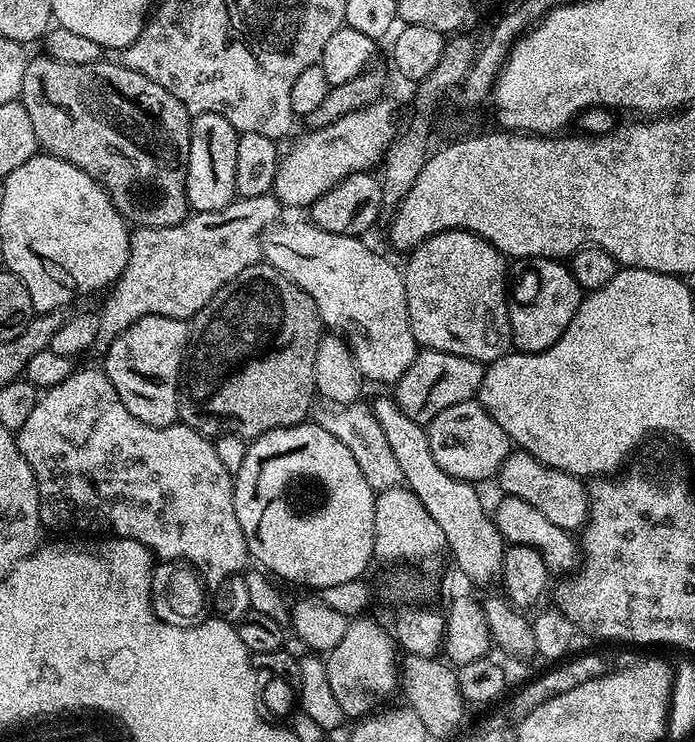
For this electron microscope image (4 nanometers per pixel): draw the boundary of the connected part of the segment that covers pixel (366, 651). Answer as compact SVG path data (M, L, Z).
M356 618L346 630L346 638L338 642L334 651L324 660L326 675L330 680L331 693L342 706L345 717L363 718L379 709L383 700L388 700L398 688L398 645L391 631L372 620Z

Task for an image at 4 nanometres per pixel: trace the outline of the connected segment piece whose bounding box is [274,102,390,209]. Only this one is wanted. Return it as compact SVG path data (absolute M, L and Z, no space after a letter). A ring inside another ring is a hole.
M377 102L366 106L362 110L354 110L354 114L346 114L346 118L338 118L325 128L313 128L305 131L305 136L300 136L292 144L289 152L283 153L280 168L276 171L274 195L281 205L292 208L307 209L315 200L320 198L326 190L330 190L338 182L345 180L352 172L366 172L376 167L383 161L384 153L390 143L388 132L388 108L384 102Z

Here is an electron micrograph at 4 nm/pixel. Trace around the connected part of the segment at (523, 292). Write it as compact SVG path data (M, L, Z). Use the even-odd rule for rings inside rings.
M536 258L532 269L520 280L520 285L510 292L510 330L512 347L518 352L545 352L570 326L582 299L582 289L574 278L571 267L556 258Z

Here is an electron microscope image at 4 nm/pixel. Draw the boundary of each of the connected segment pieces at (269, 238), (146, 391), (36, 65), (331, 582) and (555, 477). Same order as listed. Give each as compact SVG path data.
M311 222L283 224L265 231L262 237L263 259L310 294L320 315L321 325L348 343L348 349L352 351L365 381L377 380L380 384L395 385L402 374L406 374L418 351L416 339L410 330L403 271L395 268L386 257L379 256L374 249L367 248L361 237L330 234Z
M150 314L146 318L138 318L103 353L104 364L102 371L108 375L114 390L118 390L118 398L122 398L122 406L138 418L138 422L146 422L146 426L165 428L177 423L180 415L180 374L188 352L188 338L190 335L190 324L187 320L178 318L166 318L158 314Z
M47 54L34 55L25 66L19 101L29 111L39 147L90 174L108 191L120 215L141 228L165 228L188 219L186 170L190 162L192 116L170 90L146 74L130 70L123 62L70 66Z
M305 422L285 428L271 428L269 432L263 432L261 436L255 437L248 444L242 466L234 474L232 493L234 494L234 514L238 514L238 526L242 526L242 534L248 540L251 559L273 577L281 576L292 584L305 584L308 588L319 590L326 586L342 586L342 582L361 579L365 575L364 571L367 570L368 563L373 563L376 493L372 491L366 478L362 478L362 470L358 470L358 462L354 462L352 451L342 442L338 442L338 438L334 438L334 434L327 432L321 424Z
M509 451L506 462L502 462L498 473L501 493L504 496L517 496L522 502L530 502L534 510L539 510L545 518L550 518L554 526L576 534L588 522L588 490L585 481L579 476L571 476L562 470L554 470L528 452Z

